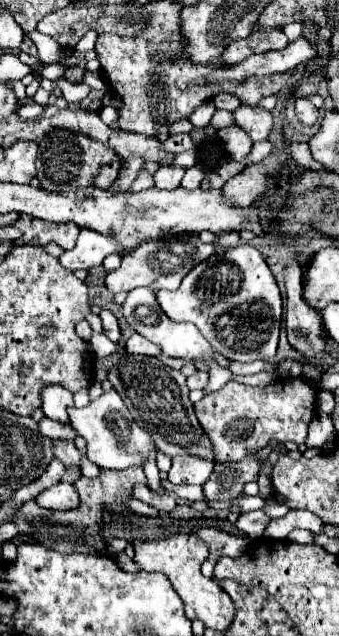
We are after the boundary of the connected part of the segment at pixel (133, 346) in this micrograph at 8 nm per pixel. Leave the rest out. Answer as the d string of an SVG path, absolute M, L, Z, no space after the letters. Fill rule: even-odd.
M132 333L132 337L126 341L126 351L128 353L142 353L142 355L160 355L160 347L150 343L138 333Z

